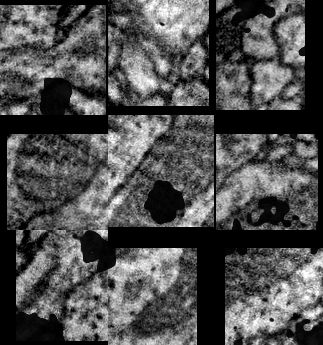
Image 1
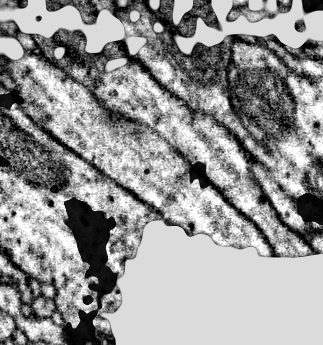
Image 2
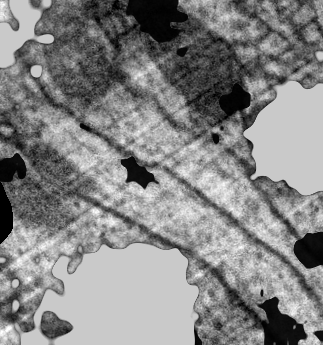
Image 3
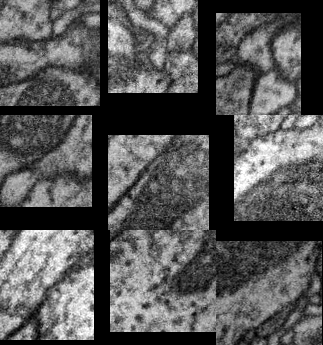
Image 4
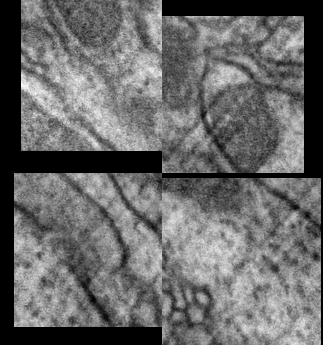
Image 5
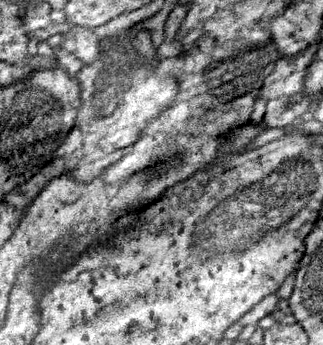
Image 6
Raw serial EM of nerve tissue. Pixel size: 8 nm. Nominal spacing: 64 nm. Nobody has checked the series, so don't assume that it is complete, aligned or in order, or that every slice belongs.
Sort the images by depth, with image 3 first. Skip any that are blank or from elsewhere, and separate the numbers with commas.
3, 2, 5, 6, 4, 1

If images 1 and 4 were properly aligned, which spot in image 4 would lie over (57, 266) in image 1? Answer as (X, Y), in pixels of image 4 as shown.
(28, 265)

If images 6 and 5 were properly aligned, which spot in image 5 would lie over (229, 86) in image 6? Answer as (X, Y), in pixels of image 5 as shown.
(92, 28)

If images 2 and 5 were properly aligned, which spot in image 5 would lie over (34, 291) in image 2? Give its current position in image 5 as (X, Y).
(187, 297)

